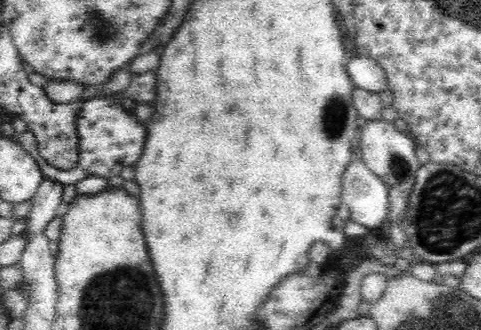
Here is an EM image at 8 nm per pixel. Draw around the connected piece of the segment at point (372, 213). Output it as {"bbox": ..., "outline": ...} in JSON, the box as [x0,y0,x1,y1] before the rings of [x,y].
{"bbox":[341,160,389,230],"outline":[[[362,160],[352,161],[341,179],[341,201],[350,208],[350,219],[369,230],[379,228],[389,215],[388,187]]]}

